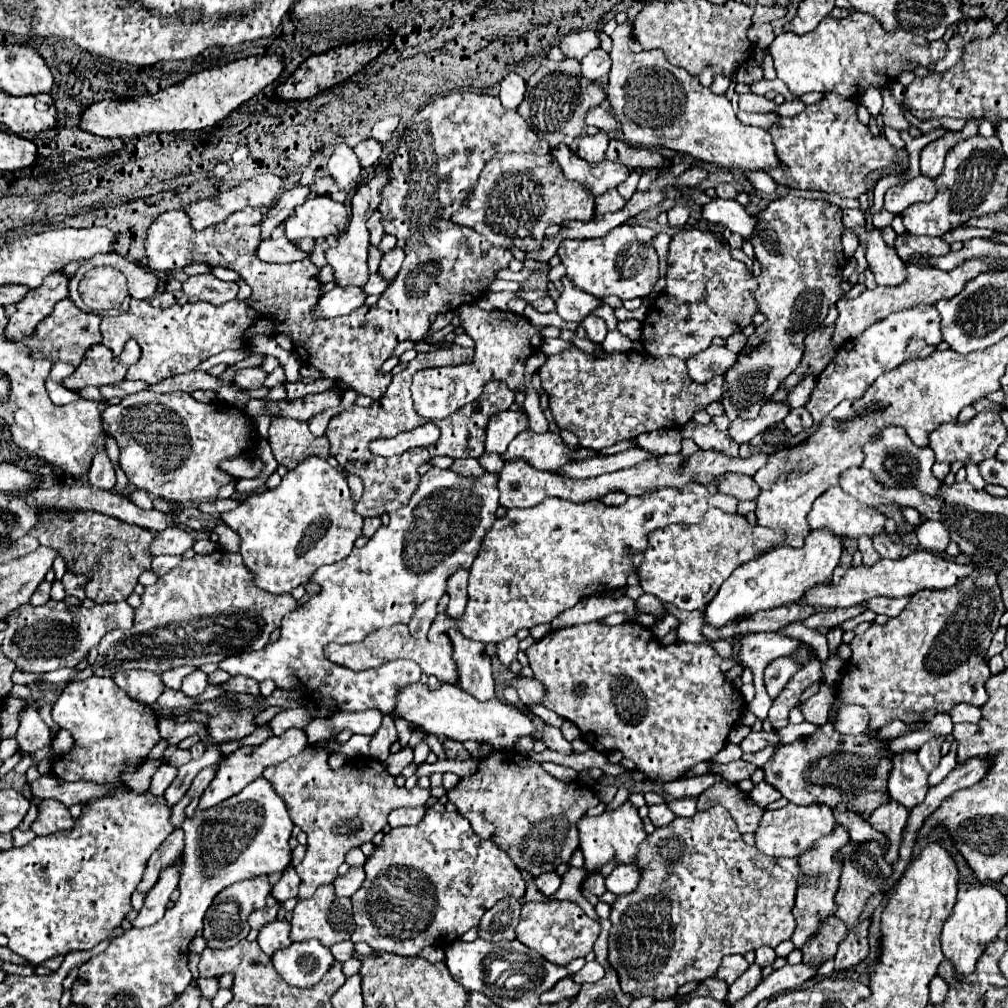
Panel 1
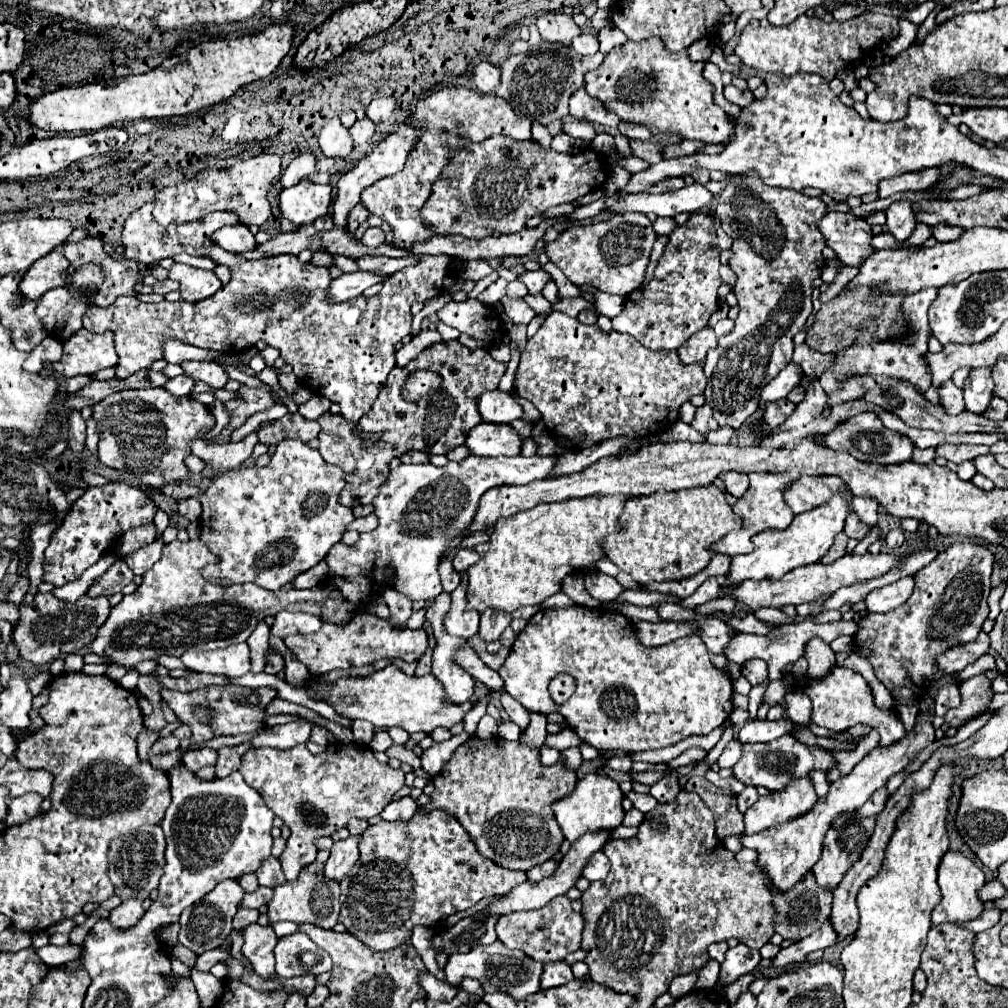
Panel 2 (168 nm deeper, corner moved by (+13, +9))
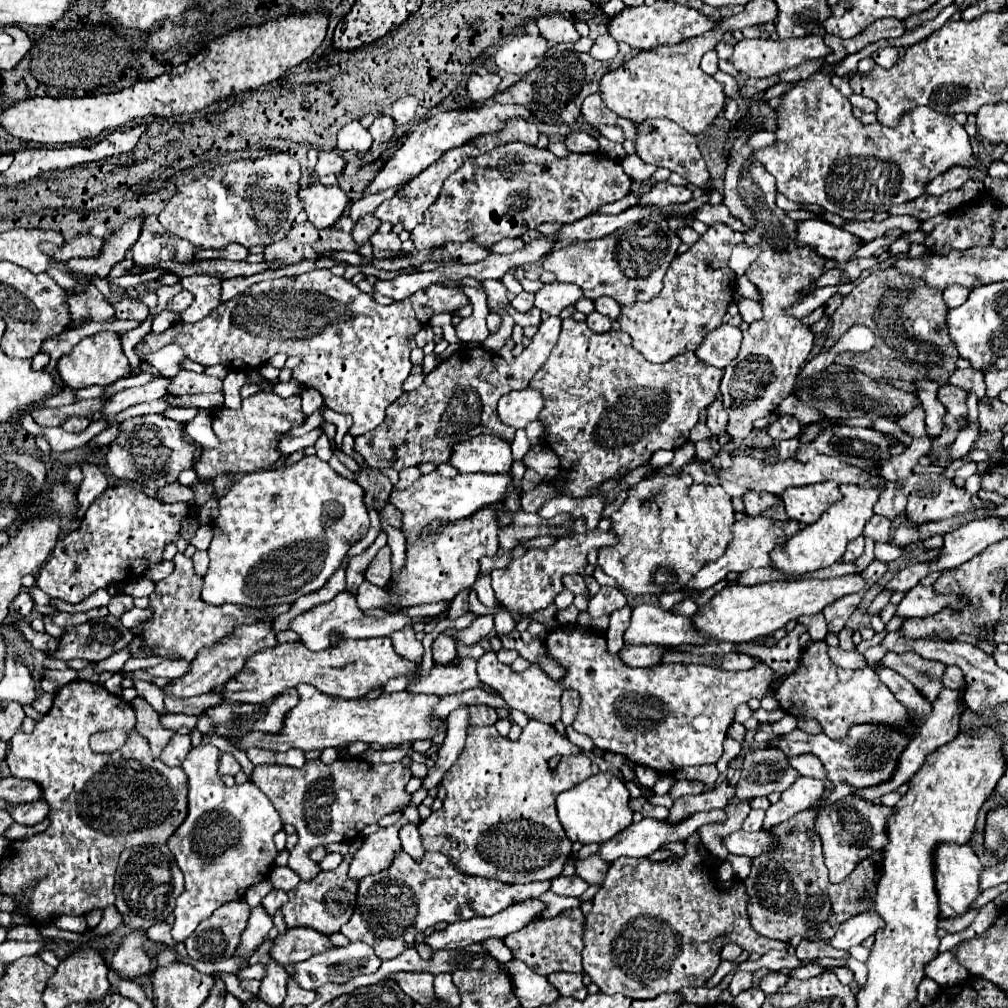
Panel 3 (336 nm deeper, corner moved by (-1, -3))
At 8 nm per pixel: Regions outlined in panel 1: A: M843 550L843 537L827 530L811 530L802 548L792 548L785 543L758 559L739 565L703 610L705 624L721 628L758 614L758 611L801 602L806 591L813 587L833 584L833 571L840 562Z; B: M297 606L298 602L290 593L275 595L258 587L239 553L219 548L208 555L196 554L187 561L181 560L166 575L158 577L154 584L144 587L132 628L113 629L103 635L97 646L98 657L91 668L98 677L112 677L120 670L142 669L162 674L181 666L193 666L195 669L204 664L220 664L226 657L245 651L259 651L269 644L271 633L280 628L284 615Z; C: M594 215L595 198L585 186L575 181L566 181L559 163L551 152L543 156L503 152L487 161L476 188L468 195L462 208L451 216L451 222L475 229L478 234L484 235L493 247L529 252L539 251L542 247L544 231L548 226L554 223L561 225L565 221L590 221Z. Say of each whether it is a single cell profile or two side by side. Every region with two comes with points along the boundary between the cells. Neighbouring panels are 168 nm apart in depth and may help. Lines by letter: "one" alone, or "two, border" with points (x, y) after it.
A: one
B: one
C: one

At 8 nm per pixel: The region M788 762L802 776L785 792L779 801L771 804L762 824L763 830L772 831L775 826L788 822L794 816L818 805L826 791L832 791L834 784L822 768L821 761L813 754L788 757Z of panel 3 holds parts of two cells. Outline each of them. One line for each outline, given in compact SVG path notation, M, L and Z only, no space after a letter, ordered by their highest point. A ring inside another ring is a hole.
M802 754L797 757L788 757L788 762L799 772L799 774L816 780L821 780L825 785L826 791L832 791L834 784L826 774L826 770L822 768L821 761L814 757L813 754Z
M802 775L789 789L780 793L776 804L771 804L766 811L762 829L772 831L782 822L788 822L799 813L814 808L825 792L821 780Z

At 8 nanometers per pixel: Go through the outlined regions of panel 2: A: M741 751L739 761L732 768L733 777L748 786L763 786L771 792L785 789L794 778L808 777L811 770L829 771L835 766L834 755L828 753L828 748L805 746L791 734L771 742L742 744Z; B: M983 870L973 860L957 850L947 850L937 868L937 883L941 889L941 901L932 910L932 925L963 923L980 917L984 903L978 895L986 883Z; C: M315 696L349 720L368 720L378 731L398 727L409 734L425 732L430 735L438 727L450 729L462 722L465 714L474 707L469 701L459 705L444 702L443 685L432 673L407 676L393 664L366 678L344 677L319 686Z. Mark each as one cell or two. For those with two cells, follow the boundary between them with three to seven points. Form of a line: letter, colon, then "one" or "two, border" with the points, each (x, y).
A: one
B: one
C: one

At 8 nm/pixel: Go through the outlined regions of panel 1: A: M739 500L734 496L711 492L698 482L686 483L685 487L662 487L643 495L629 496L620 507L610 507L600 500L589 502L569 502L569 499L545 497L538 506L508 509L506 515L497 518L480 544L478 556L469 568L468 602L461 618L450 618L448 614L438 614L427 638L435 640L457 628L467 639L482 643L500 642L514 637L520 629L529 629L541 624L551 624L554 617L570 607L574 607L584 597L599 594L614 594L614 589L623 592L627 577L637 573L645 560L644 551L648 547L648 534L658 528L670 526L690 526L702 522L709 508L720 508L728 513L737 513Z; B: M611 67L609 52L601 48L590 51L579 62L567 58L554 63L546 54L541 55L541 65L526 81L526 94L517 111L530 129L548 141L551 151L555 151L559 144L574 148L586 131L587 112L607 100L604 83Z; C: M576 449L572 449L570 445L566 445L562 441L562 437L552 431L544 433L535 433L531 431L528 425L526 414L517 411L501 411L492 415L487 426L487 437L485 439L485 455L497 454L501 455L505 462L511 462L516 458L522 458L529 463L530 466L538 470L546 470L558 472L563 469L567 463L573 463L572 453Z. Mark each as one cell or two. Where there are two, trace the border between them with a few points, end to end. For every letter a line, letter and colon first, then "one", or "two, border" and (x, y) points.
A: one
B: two, border (579, 62), (580, 72), (587, 79), (603, 85)
C: two, border (528, 428), (522, 430), (509, 443), (501, 456)

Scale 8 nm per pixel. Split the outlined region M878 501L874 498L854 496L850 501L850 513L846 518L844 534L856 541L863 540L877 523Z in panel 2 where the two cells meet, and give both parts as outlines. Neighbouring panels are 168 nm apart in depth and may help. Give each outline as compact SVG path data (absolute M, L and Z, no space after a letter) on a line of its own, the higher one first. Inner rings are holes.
M854 496L853 501L850 501L851 511L857 513L858 518L866 525L876 525L878 521L877 508L879 508L878 501L874 501L874 498Z
M850 511L846 518L846 523L844 526L844 534L850 539L855 539L856 541L863 540L867 536L868 532L871 532L873 526L866 525L858 518L857 513Z

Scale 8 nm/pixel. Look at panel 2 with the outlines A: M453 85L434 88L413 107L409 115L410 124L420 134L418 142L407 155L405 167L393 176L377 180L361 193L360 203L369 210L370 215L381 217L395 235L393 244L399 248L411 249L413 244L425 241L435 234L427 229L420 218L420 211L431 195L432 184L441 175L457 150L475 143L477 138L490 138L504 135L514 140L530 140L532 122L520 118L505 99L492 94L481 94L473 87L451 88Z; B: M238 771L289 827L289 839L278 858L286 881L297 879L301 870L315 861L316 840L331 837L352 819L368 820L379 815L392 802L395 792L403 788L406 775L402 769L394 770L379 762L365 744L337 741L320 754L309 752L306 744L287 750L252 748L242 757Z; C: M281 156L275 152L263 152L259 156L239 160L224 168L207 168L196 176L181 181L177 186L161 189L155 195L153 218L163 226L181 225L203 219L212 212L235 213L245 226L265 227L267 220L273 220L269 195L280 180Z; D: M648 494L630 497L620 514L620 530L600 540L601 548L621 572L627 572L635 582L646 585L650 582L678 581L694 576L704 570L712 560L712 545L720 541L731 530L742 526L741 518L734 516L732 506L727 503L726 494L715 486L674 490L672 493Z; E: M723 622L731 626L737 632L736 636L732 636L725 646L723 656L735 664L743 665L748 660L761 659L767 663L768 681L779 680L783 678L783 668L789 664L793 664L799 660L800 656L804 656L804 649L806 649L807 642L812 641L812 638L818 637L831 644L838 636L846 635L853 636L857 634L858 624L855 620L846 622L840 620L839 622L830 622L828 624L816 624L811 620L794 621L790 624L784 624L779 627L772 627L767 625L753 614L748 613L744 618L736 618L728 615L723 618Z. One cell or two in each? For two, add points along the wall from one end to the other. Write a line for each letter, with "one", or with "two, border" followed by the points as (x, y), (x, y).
A: one
B: one
C: one
D: one
E: two, border (772, 627), (763, 634), (752, 632), (737, 633)

